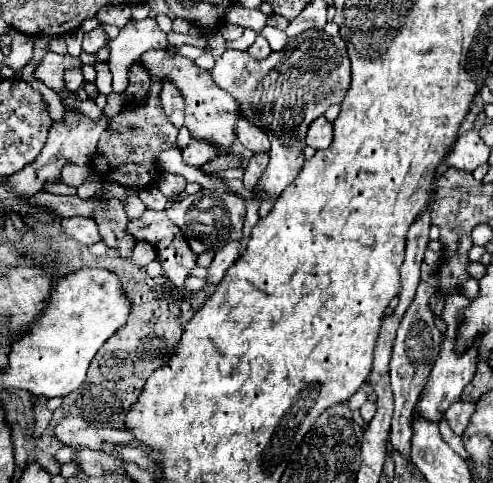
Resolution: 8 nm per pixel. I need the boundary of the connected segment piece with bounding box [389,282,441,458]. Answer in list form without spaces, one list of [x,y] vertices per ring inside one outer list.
[[[421,282],[417,288],[417,296],[407,310],[407,316],[403,316],[397,338],[395,338],[395,348],[391,356],[391,388],[395,396],[395,414],[393,414],[393,424],[391,424],[391,446],[399,450],[403,456],[409,458],[411,450],[411,416],[413,416],[413,406],[419,400],[423,386],[427,382],[427,376],[431,374],[431,368],[435,366],[435,356],[439,354],[439,342],[441,342],[441,332],[435,326],[435,318],[429,310],[429,300],[433,296],[433,288],[427,282]]]

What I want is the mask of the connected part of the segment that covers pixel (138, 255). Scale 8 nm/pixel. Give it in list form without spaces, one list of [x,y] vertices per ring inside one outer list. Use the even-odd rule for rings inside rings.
[[[139,240],[135,246],[135,256],[133,262],[137,266],[147,266],[149,262],[153,262],[155,258],[159,258],[159,252],[155,250],[155,244],[149,244],[147,240]]]

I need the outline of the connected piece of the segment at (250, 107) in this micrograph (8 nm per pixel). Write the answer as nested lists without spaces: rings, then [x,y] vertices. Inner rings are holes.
[[[325,30],[303,32],[289,38],[287,46],[279,52],[271,52],[265,60],[255,60],[249,52],[227,48],[221,58],[215,60],[211,76],[215,84],[227,90],[245,110],[245,116],[259,124],[269,136],[271,156],[267,172],[259,178],[257,186],[251,190],[251,200],[263,204],[279,198],[279,194],[295,180],[301,172],[305,156],[305,136],[309,124],[323,116],[331,104],[341,104],[351,72],[349,72],[347,46],[341,36],[329,36]]]

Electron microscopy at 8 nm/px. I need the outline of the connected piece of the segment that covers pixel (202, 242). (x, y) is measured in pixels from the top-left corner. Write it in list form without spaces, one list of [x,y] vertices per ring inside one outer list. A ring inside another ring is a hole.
[[[203,188],[201,192],[185,196],[183,200],[169,200],[165,206],[165,212],[169,220],[181,228],[193,252],[197,254],[207,250],[219,250],[229,242],[241,240],[241,228],[245,220],[245,202],[233,192]]]

